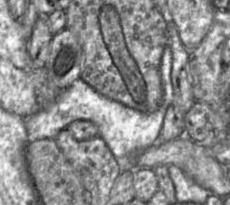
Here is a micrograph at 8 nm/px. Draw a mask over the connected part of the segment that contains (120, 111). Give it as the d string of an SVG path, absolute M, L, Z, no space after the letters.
M166 45L160 61L160 76L163 98L160 107L153 113L143 113L110 99L93 89L82 79L60 91L57 98L40 112L25 118L27 141L32 143L41 139L55 139L61 130L76 120L88 120L98 128L98 136L103 139L115 157L121 172L123 170L136 170L135 159L145 149L158 142L164 116L168 106L173 102L173 87L171 82L172 51Z

